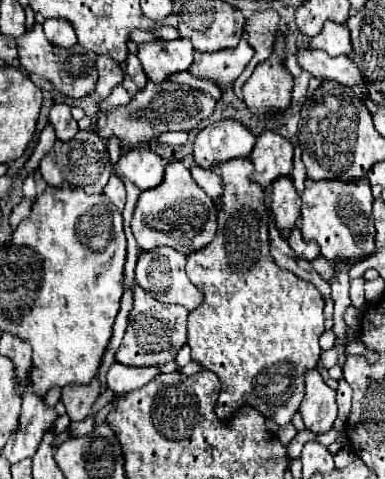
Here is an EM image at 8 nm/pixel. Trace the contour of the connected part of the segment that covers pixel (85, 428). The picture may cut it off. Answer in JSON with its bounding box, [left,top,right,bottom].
[69,416,94,437]

